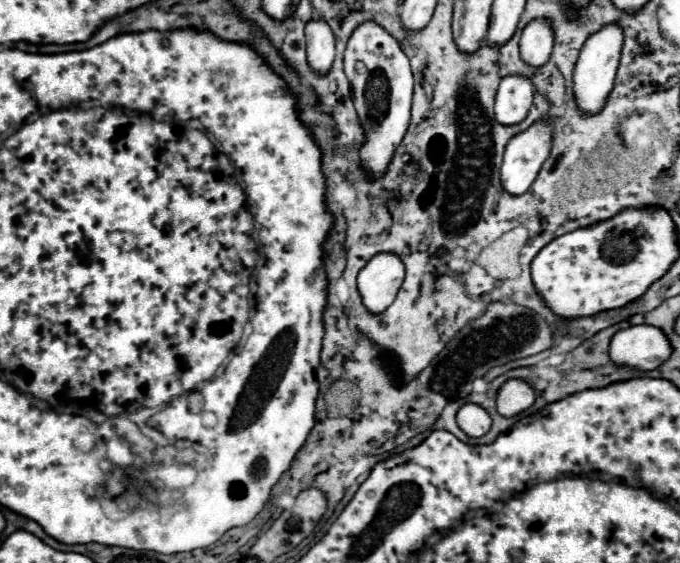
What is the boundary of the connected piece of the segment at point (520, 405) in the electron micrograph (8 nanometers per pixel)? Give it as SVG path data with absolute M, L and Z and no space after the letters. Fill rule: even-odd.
M507 380L497 394L497 412L505 418L513 418L523 410L531 408L535 392L523 380Z

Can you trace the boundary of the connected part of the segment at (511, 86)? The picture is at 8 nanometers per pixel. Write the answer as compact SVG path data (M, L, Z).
M507 76L501 80L495 98L495 118L499 124L513 126L527 118L533 104L533 84L525 76Z

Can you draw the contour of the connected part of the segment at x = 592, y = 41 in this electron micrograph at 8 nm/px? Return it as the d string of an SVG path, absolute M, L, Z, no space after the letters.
M601 28L601 32L595 32L587 42L585 48L581 50L581 56L575 64L573 72L573 96L577 108L585 116L595 116L603 110L605 100L609 92L613 90L615 74L617 74L617 64L621 58L621 28Z

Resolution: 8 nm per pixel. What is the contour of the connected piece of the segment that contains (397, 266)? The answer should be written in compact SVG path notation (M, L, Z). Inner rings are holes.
M373 256L373 260L369 260L357 276L357 290L365 310L373 316L387 310L393 304L403 278L405 266L397 260L397 256Z

